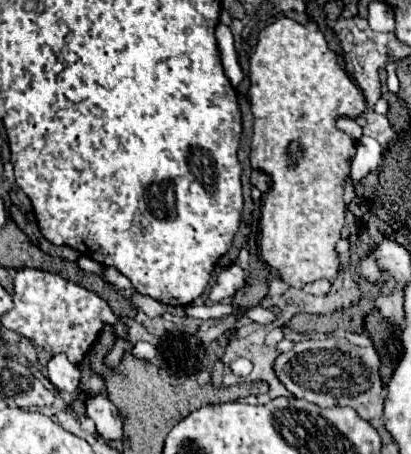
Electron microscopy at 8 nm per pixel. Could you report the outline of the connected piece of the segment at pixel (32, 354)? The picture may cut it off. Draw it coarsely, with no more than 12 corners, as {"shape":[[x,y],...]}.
{"shape":[[24,336],[20,338],[18,348],[28,358],[28,362],[36,358],[36,346]]}

